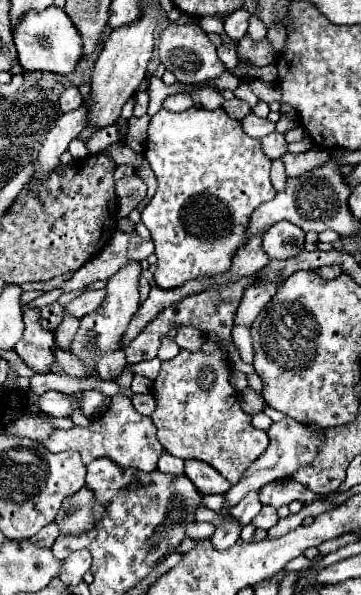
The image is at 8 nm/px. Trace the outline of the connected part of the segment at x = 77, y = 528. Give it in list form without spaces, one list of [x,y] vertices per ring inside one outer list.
[[[83,487],[75,495],[67,497],[65,503],[61,503],[61,511],[55,517],[55,523],[61,533],[79,535],[89,531],[89,527],[93,527],[101,515],[105,515],[105,505],[97,505],[93,491]]]

